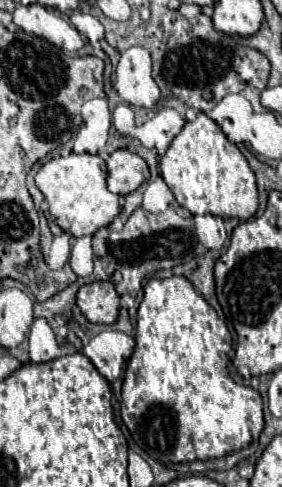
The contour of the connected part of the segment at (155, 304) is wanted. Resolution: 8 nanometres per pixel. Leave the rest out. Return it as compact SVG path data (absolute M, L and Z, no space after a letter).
M171 276L165 280L151 278L145 284L145 296L137 310L135 342L137 346L123 376L121 418L137 446L151 458L163 464L221 458L249 446L249 442L253 442L253 434L261 432L263 400L259 392L249 386L235 384L227 372L231 334L225 322L185 276Z

